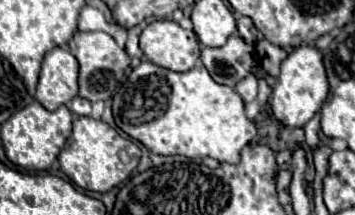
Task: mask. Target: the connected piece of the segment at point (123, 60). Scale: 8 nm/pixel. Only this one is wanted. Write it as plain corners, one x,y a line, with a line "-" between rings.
76,33
72,41
68,41
70,53
78,59
80,73
78,73
78,87
80,87
80,97
88,101
106,101
112,97
118,81
124,75
124,69
128,67
130,59
126,51
122,51
116,41
108,33

